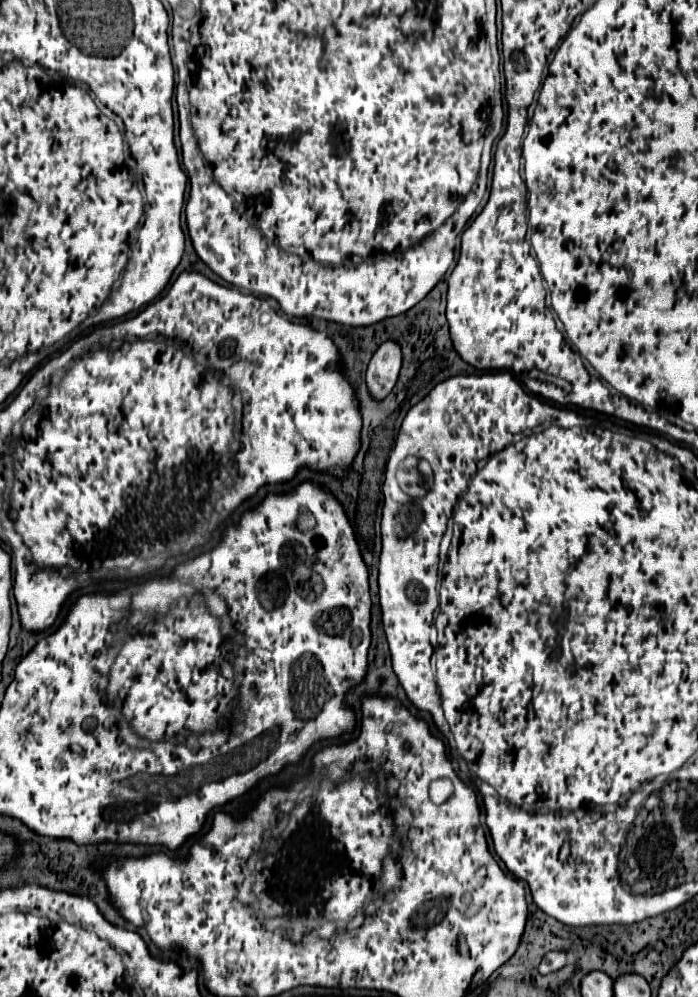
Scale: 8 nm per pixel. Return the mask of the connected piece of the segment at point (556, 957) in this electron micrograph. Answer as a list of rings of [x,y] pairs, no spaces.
[[[547,952],[539,964],[539,974],[549,974],[565,966],[565,952]]]

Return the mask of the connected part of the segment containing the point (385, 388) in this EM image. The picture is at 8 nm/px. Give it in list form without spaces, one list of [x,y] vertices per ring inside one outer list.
[[[385,342],[379,346],[379,350],[373,354],[367,374],[365,374],[365,384],[373,400],[387,398],[387,394],[393,390],[397,376],[401,368],[401,350],[397,342]]]

